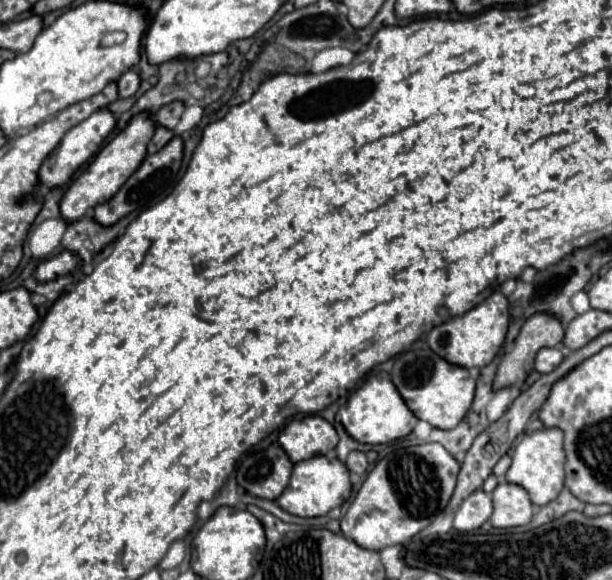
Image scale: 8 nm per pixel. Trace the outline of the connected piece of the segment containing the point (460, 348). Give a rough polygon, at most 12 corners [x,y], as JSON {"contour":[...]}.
{"contour":[[494,291],[436,325],[428,347],[466,369],[498,355],[508,299]]}

